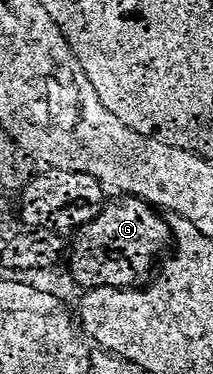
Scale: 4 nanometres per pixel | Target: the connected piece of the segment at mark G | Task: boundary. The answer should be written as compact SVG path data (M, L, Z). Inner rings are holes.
M123 194L112 199L105 203L102 214L98 214L94 222L75 229L71 233L72 240L70 236L70 271L74 282L84 290L135 288L143 285L153 275L158 261L173 243L167 219L151 204L139 200L137 196ZM164 251L166 252L163 254Z

